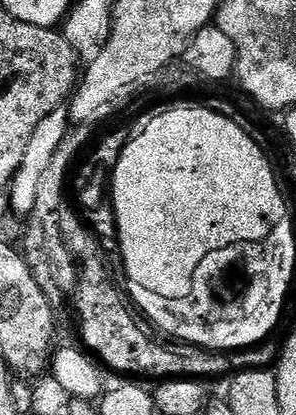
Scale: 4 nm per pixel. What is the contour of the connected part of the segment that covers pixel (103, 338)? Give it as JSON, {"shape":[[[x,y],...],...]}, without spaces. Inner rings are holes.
{"shape":[[[80,121],[68,130],[60,147],[54,152],[41,183],[38,184],[36,201],[38,212],[43,212],[55,224],[52,226],[60,234],[70,256],[78,265],[78,285],[73,296],[73,307],[75,305],[76,311],[79,312],[79,333],[84,341],[82,344],[104,366],[107,364],[119,373],[136,373],[139,377],[208,379],[207,377],[219,377],[222,373],[231,375],[245,369],[274,366],[277,361],[277,349],[276,346],[274,349],[271,343],[260,343],[238,351],[212,351],[204,349],[202,345],[188,345],[178,339],[168,340],[166,345],[163,341],[155,341],[154,335],[150,333],[152,330],[146,324],[143,326],[131,314],[130,307],[123,302],[118,287],[111,282],[111,277],[107,274],[107,265],[103,262],[102,251],[99,250],[100,238],[87,228],[80,214],[72,206],[72,210],[67,206],[67,193],[63,190],[67,185],[67,172],[70,171],[75,156],[87,144],[90,146],[96,140],[95,127],[95,121]]]}

